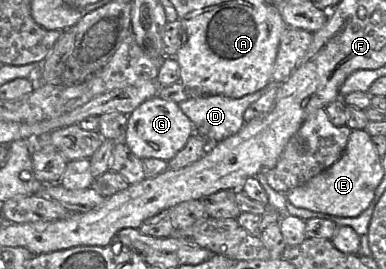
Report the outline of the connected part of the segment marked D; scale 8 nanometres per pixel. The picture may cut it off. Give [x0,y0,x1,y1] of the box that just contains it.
[177,90,262,143]

